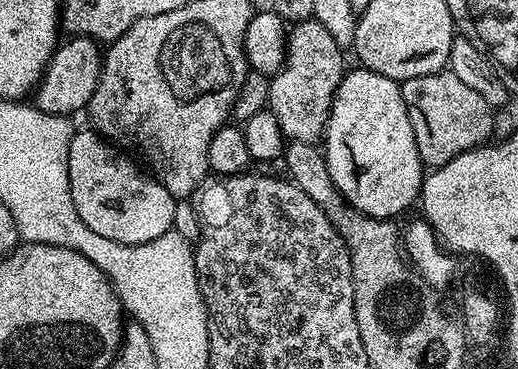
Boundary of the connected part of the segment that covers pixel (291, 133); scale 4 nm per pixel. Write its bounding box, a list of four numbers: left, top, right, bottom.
[267,17,346,144]

